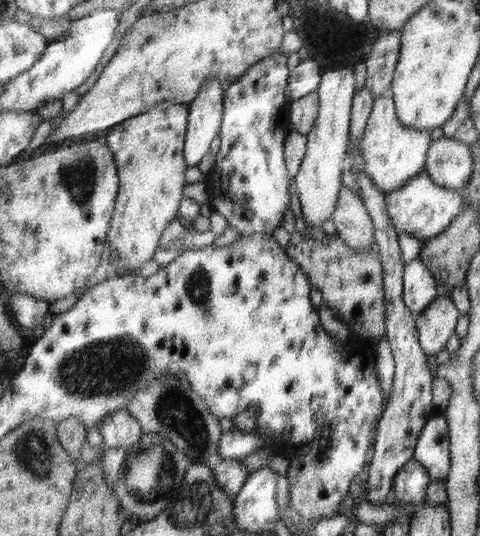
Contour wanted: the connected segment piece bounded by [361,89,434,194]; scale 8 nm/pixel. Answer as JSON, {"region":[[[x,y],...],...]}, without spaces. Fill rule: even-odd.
{"region":[[[393,89],[387,90],[374,100],[373,112],[369,118],[361,149],[365,159],[365,171],[373,178],[375,185],[387,194],[403,188],[411,179],[421,174],[426,166],[427,154],[433,144],[430,130],[407,127],[397,117],[397,106]]]}

